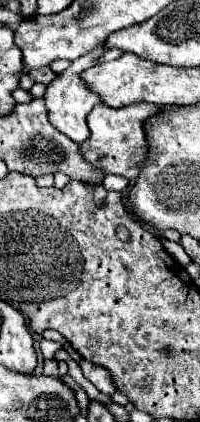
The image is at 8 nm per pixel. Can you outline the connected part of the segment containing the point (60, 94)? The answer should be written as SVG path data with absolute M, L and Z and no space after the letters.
M100 43L100 45L96 45L92 51L88 51L86 55L82 55L82 57L70 61L68 69L64 69L62 73L56 75L56 79L48 85L46 95L44 95L46 105L48 105L50 123L52 123L58 131L62 131L64 135L68 135L72 141L76 141L76 143L88 139L90 133L88 133L88 125L86 125L86 115L94 109L94 105L100 103L98 95L94 95L94 91L84 83L84 79L80 77L80 73L86 71L86 69L90 69L90 67L100 59L100 55L102 55L104 51L106 51L106 43Z

